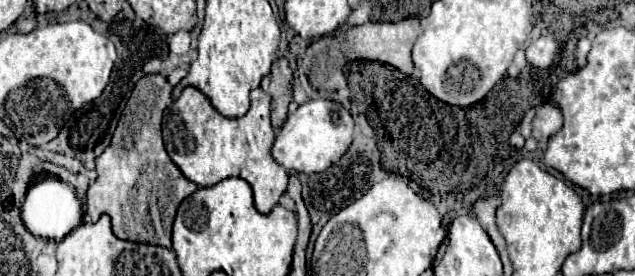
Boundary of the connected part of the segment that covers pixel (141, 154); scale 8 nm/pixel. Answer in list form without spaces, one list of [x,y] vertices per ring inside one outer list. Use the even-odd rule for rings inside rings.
[[[144,75],[136,83],[128,99],[112,143],[96,159],[98,179],[87,190],[86,215],[96,223],[100,215],[106,213],[112,219],[112,231],[118,239],[171,248],[172,226],[178,207],[188,195],[198,189],[172,163],[162,143],[162,115],[170,103],[172,85],[166,81],[166,77]],[[132,175],[138,177],[132,179]],[[152,224],[155,229],[154,237]]]

